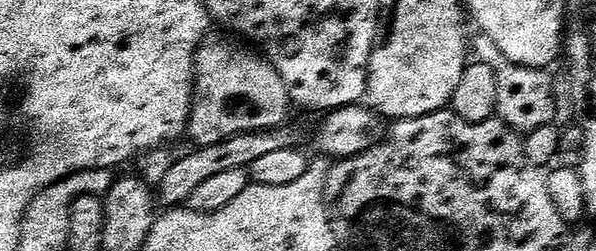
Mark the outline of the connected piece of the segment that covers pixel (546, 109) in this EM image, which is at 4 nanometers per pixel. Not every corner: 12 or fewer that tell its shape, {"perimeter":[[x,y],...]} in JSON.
{"perimeter":[[482,32],[474,61],[497,77],[496,113],[526,134],[554,123],[554,79],[513,65]]}

